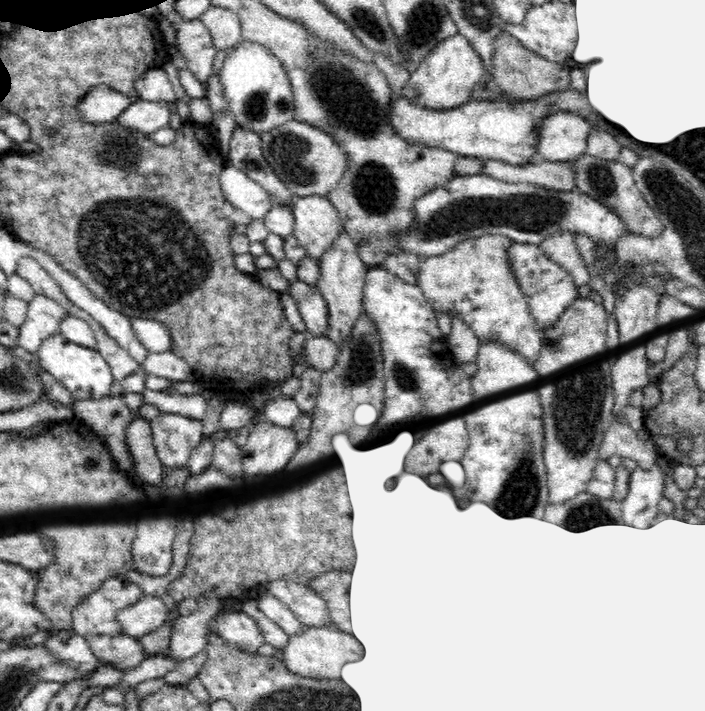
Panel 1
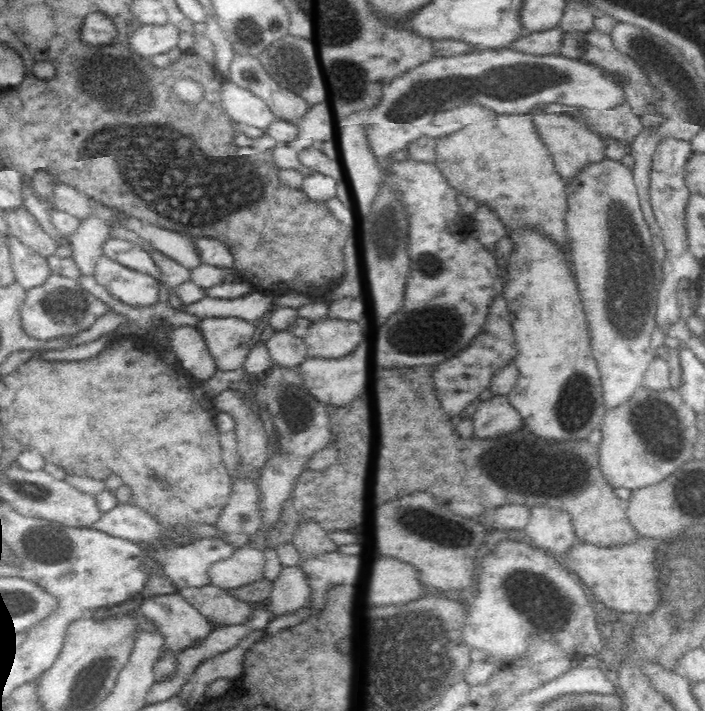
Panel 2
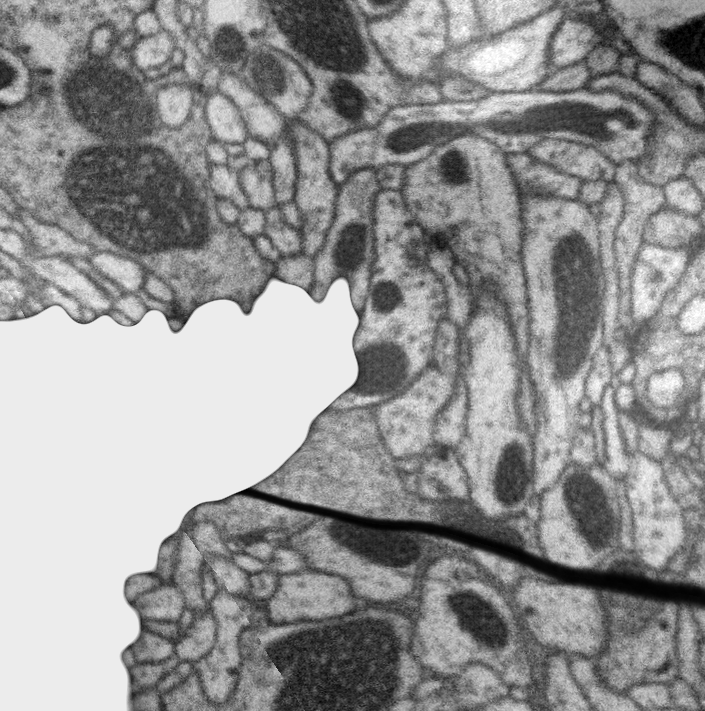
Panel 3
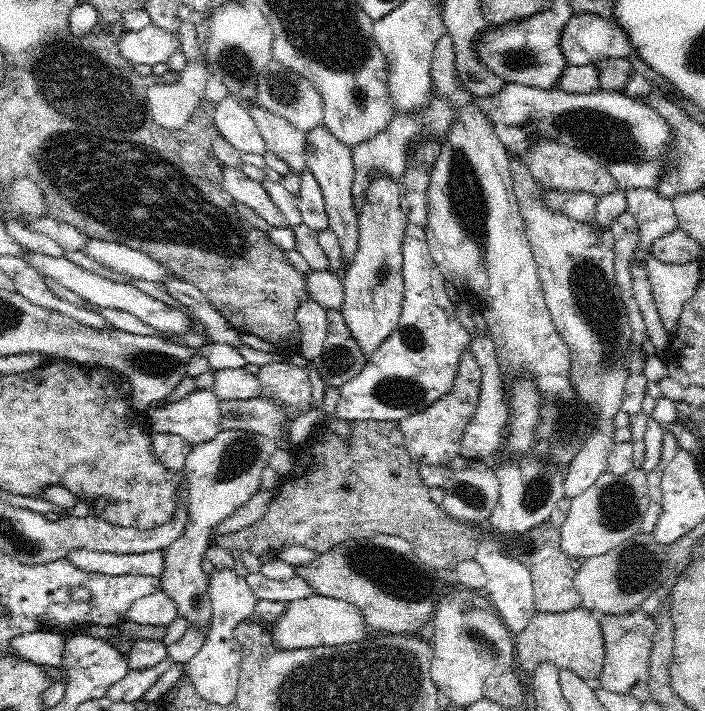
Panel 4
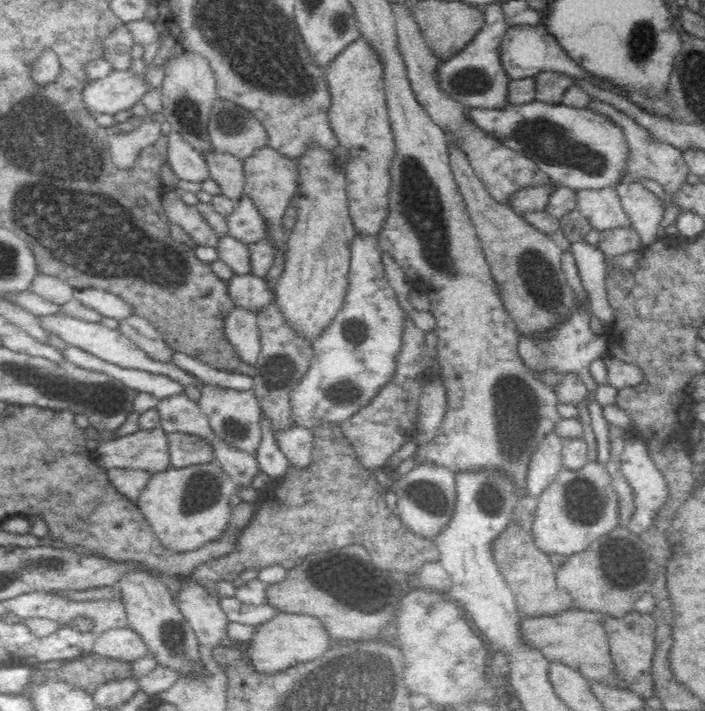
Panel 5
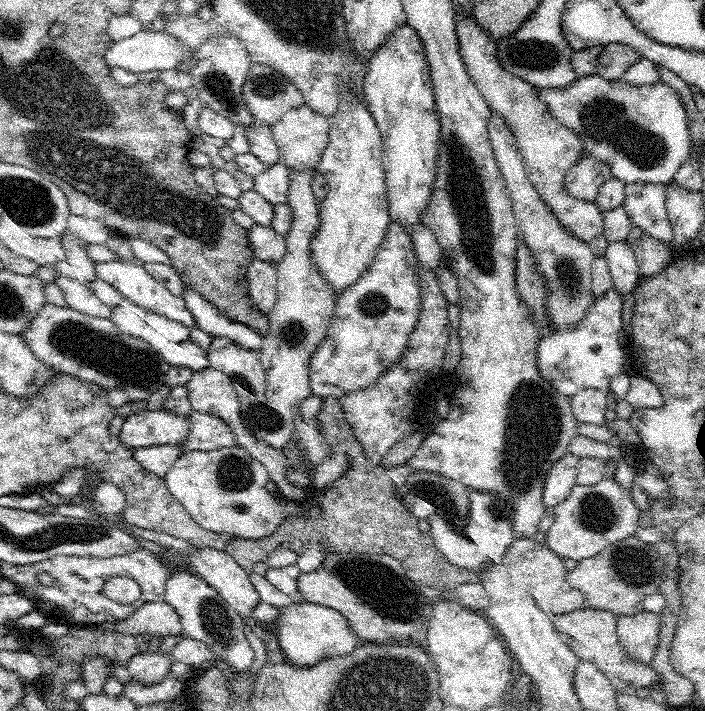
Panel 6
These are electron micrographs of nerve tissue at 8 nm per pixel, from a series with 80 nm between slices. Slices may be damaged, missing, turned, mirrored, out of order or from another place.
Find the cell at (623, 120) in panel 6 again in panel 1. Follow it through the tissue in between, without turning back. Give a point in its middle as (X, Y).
(472, 206)

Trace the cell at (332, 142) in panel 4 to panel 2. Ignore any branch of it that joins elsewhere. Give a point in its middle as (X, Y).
(357, 174)

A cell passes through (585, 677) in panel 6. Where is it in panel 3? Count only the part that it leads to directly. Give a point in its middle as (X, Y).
(619, 710)

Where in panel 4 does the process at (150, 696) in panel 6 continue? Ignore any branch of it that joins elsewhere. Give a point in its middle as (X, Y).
(132, 687)

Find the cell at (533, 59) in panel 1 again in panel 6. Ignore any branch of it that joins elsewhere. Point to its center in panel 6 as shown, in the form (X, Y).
(502, 6)

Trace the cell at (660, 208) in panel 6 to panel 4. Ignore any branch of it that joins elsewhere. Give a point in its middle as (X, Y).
(655, 218)

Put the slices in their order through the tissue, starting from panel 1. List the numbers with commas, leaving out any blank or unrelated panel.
1, 2, 3, 4, 5, 6

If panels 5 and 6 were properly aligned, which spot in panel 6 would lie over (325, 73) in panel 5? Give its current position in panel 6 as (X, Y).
(368, 45)

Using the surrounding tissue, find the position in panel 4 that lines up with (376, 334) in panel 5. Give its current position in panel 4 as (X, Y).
(430, 344)

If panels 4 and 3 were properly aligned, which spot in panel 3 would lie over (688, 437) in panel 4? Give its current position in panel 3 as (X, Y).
(643, 431)

